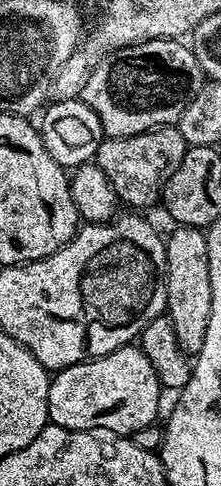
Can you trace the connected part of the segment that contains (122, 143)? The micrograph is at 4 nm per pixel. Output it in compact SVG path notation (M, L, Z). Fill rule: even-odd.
M177 126L155 127L153 131L136 133L132 137L106 137L98 147L96 162L108 177L119 200L130 209L146 209L162 198L162 189L168 185L168 177L180 169L187 149L184 137Z

